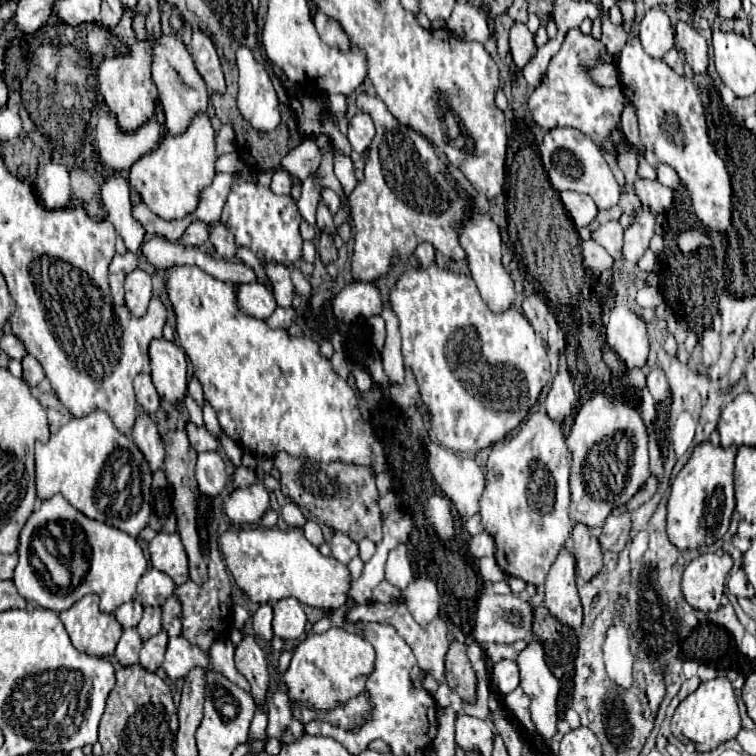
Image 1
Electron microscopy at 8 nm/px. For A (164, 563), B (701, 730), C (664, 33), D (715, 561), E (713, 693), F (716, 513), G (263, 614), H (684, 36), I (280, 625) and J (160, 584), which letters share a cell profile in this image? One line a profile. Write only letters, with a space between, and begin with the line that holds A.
A
B E
C
D
F
G
H
I
J

